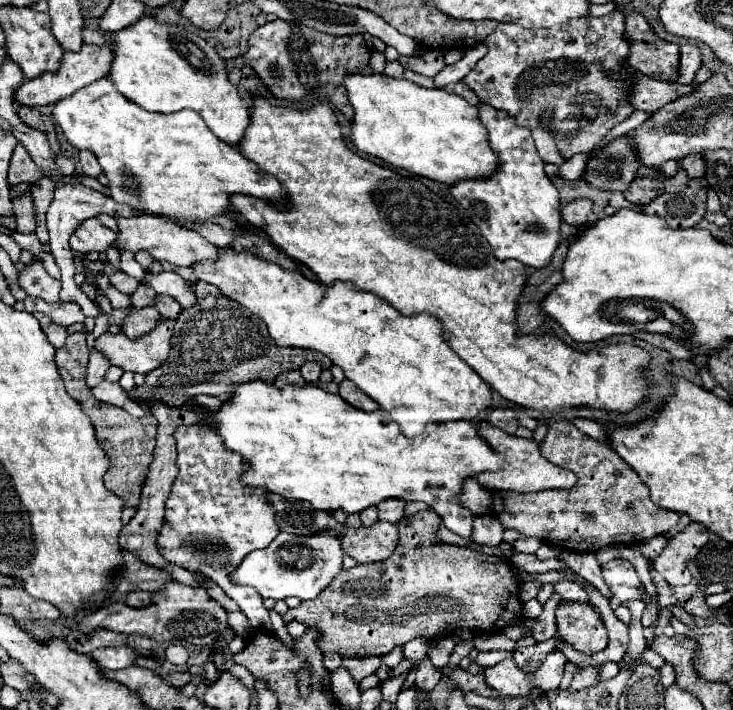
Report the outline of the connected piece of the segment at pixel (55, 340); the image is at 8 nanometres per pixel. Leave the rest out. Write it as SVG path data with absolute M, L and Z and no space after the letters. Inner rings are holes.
M33 314L39 322L41 322L41 328L43 328L43 332L47 334L47 338L49 338L49 342L55 346L55 348L61 348L63 344L65 344L65 332L67 332L67 328L65 326L61 326L61 324L53 324L53 320L49 320L45 314Z

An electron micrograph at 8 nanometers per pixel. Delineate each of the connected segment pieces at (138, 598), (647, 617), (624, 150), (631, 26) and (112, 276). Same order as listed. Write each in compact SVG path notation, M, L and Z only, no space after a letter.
M139 590L139 592L127 594L125 604L127 604L127 606L133 606L133 608L141 608L141 606L147 606L149 600L151 600L151 592L141 592L141 590Z
M657 594L649 598L647 608L645 608L645 612L643 612L643 626L655 624L655 620L657 620L657 602L659 602L659 600L657 600Z
M623 136L601 148L589 160L587 166L589 170L583 174L583 178L591 186L599 190L625 192L635 178L635 170L639 168L639 162L635 160L629 140Z
M625 12L625 40L629 42L629 56L627 62L641 74L651 76L653 80L675 82L679 72L679 46L667 40L661 40L653 28L645 22L639 12Z
M105 264L103 274L109 278L109 284L111 284L111 286L115 286L117 290L121 290L121 292L125 292L125 294L133 294L135 288L139 286L139 280L127 276L123 270L117 270L113 264Z

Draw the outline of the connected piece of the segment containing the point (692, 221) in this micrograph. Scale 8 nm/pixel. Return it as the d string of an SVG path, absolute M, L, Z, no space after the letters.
M691 180L679 194L661 194L651 204L643 206L643 214L661 216L669 228L691 228L703 220L707 194L701 190L701 182Z

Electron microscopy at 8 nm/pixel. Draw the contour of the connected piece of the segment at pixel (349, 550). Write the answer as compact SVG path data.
M378 520L369 528L345 528L341 536L341 548L359 564L381 562L393 554L397 536L395 524Z

